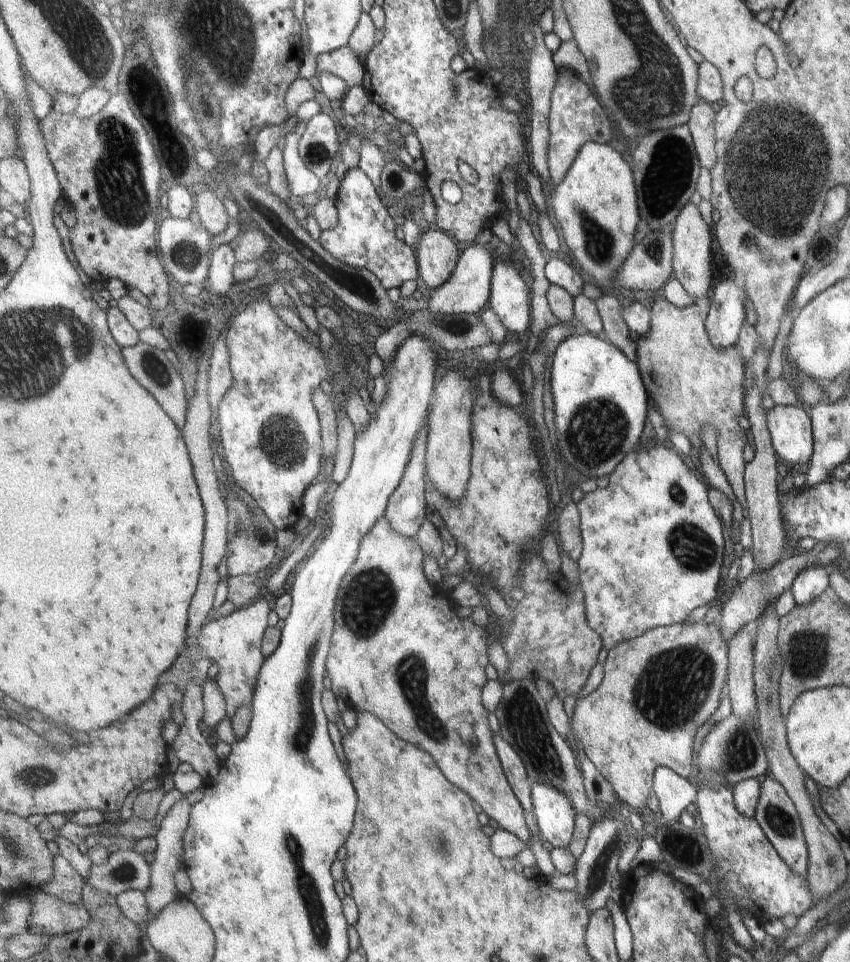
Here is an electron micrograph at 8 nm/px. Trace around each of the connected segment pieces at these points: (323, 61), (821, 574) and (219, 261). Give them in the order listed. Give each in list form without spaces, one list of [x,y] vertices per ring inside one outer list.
[[[350,45],[339,48],[337,51],[320,55],[317,57],[317,64],[320,71],[328,71],[341,76],[351,87],[362,87],[365,83],[366,66],[360,64],[359,54]]]
[[[810,567],[797,574],[790,594],[797,605],[807,605],[816,600],[830,586],[831,568]]]
[[[229,243],[219,246],[212,257],[211,276],[206,289],[212,290],[219,301],[221,298],[225,298],[228,290],[236,283],[234,271],[239,260],[237,252]]]

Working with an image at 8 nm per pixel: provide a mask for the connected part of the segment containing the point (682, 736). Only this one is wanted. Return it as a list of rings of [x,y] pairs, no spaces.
[[[684,623],[670,625],[669,627],[658,627],[653,631],[647,632],[644,636],[637,639],[626,641],[615,649],[607,653],[607,658],[603,661],[605,677],[600,686],[590,693],[586,698],[578,701],[578,706],[574,710],[572,740],[576,740],[580,747],[585,749],[585,753],[592,759],[592,762],[600,769],[600,772],[613,784],[619,794],[623,808],[640,811],[644,806],[649,806],[649,798],[655,792],[655,774],[658,768],[668,767],[681,774],[684,778],[694,779],[694,750],[696,750],[696,736],[698,728],[708,722],[708,718],[716,712],[720,704],[722,691],[726,690],[726,670],[729,670],[728,659],[729,650],[726,642],[722,640],[722,632],[715,623]]]

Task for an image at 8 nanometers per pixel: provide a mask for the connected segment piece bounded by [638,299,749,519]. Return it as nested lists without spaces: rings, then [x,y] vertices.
[[[668,299],[659,300],[654,305],[652,330],[648,336],[640,338],[638,344],[641,373],[668,432],[669,428],[675,428],[687,436],[697,434],[700,437],[702,426],[709,424],[716,428],[719,464],[740,502],[744,519],[748,519],[742,460],[746,438],[736,420],[744,412],[746,398],[742,360],[734,348],[718,349],[712,344],[697,305],[680,308]]]

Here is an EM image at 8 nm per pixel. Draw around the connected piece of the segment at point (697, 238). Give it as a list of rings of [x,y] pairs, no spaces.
[[[689,202],[675,222],[675,275],[682,284],[698,298],[706,297],[710,288],[710,248],[712,248],[712,234],[702,220],[698,207],[694,202]]]

